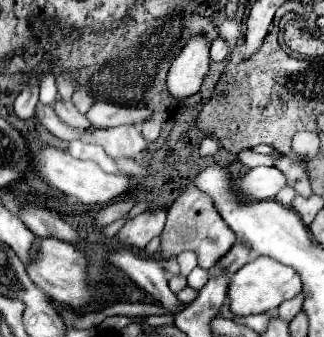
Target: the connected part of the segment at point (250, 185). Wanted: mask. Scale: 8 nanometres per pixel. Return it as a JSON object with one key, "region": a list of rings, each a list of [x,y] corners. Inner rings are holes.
{"region":[[[258,166],[258,168],[252,168],[252,170],[248,170],[248,174],[242,180],[236,180],[236,192],[242,194],[244,200],[270,200],[284,186],[286,186],[286,176],[278,168],[274,168],[274,166]]]}

